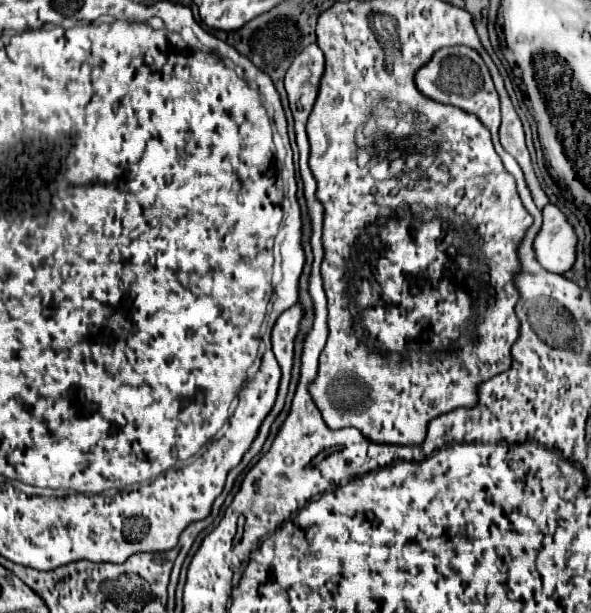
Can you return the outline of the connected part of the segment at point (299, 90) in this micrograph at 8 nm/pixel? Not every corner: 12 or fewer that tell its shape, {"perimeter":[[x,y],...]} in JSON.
{"perimeter":[[312,43],[284,77],[290,109],[312,109],[324,53]]}

